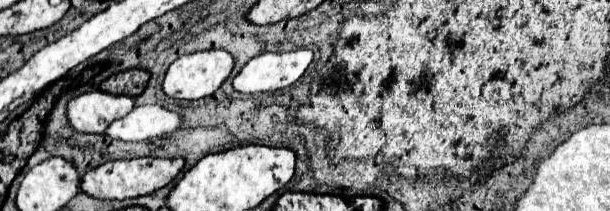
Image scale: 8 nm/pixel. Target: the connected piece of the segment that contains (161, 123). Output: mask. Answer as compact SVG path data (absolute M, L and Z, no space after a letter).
M142 105L134 107L126 117L114 121L106 135L122 141L146 141L156 139L166 133L174 133L182 127L184 117L164 109L162 105Z

